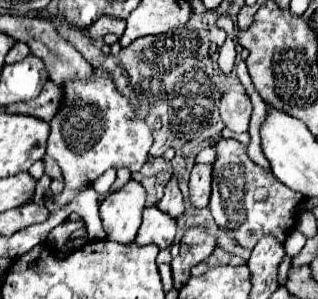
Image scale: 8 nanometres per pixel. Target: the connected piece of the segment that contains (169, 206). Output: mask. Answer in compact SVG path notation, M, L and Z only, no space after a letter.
M171 176L171 180L167 182L165 194L163 194L163 198L157 202L157 206L159 206L163 212L171 214L173 218L179 218L179 216L183 214L183 194L181 194L181 190L179 190L179 180L177 180L175 176Z

